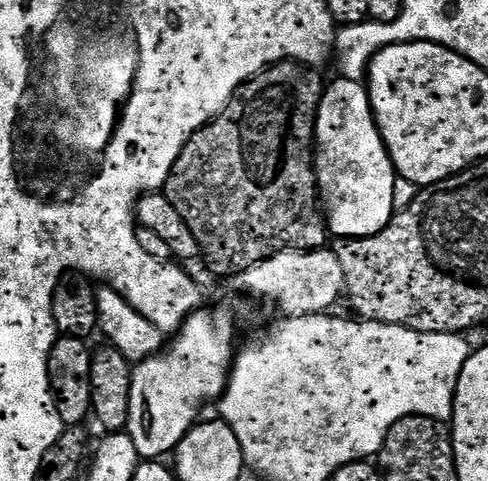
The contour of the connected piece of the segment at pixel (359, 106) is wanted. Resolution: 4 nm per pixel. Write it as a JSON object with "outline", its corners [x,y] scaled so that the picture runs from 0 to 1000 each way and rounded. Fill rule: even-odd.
{"outline":[[[691,160],[691,170],[674,168],[670,173],[664,198],[652,225],[652,249],[648,252],[648,370],[654,387],[654,418],[660,422],[662,443],[668,447],[672,476],[689,495],[748,495],[766,491],[795,472],[795,462],[803,455],[807,443],[807,383],[816,368],[811,351],[803,347],[803,335],[795,322],[795,310],[787,306],[787,293],[779,281],[779,270],[770,264],[770,243],[762,239],[762,218],[754,206],[754,189],[744,168],[727,170],[725,166],[705,160]]]}

